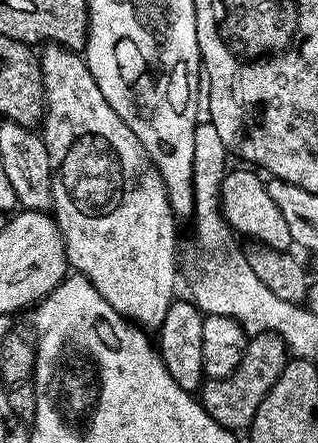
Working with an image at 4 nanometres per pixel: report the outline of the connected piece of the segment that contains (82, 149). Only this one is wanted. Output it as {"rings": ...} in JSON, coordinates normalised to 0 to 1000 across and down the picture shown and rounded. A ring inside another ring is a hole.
{"rings":[[[145,99],[126,113],[123,135],[129,140],[129,185],[142,199],[135,312],[148,350],[157,352],[157,413],[167,427],[160,472],[173,483],[179,510],[192,515],[192,535],[204,542],[204,573],[217,587],[217,605],[239,612],[252,623],[277,625],[299,648],[299,657],[311,657],[318,673],[362,704],[415,720],[434,736],[453,738],[459,745],[503,745],[513,720],[550,677],[544,650],[557,643],[557,506],[563,506],[544,470],[531,463],[513,404],[500,395],[487,368],[462,350],[450,323],[425,305],[425,296],[412,296],[412,287],[399,287],[399,278],[387,278],[387,269],[374,269],[374,260],[362,260],[362,242],[349,242],[349,233],[336,233],[336,223],[324,223],[324,205],[311,205],[311,196],[274,151],[267,131],[252,117],[230,117],[192,102]]]}

